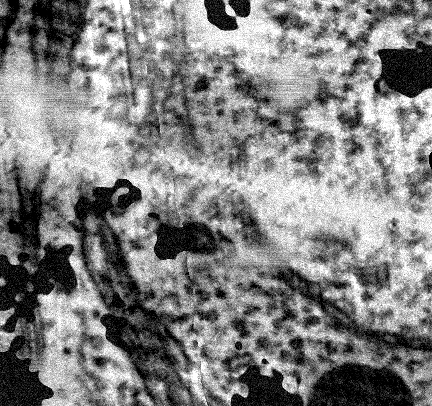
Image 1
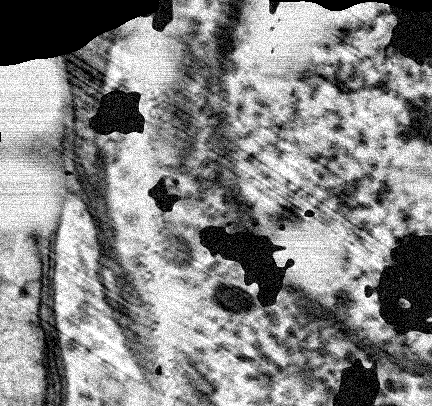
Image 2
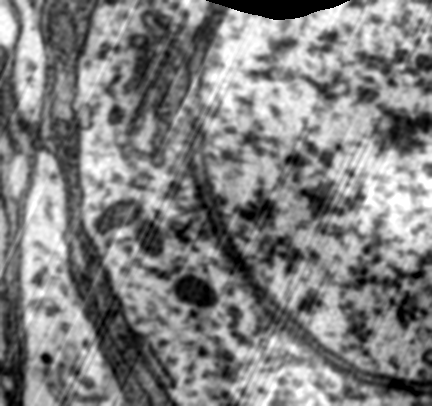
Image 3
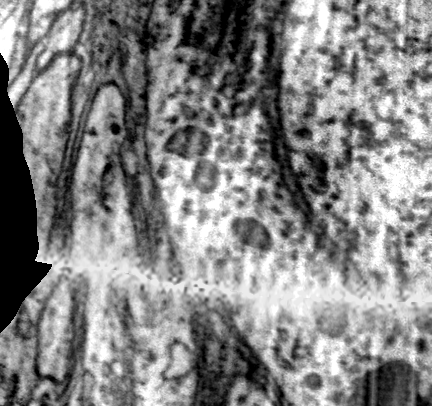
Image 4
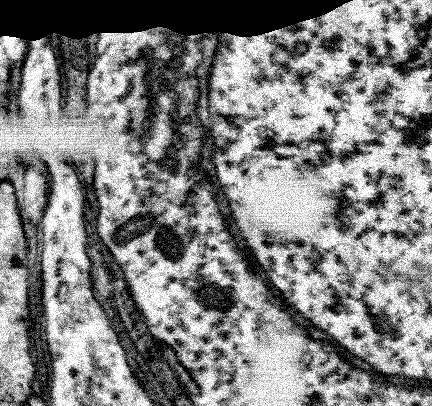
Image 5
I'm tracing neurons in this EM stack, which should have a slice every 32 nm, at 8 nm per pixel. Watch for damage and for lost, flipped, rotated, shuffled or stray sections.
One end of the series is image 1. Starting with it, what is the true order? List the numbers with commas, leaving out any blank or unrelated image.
1, 5, 3, 2, 4

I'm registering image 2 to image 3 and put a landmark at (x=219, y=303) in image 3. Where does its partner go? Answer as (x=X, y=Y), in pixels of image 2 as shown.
(x=254, y=307)

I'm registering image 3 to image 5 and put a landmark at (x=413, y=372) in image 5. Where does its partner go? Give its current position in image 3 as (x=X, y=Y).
(x=386, y=374)

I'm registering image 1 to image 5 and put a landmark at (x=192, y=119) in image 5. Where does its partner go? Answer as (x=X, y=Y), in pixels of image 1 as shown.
(x=171, y=55)

